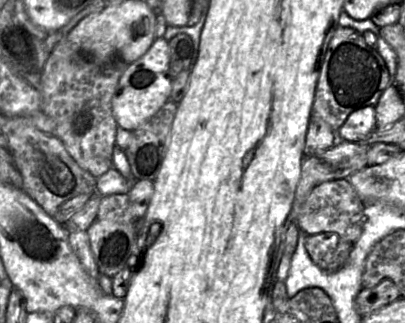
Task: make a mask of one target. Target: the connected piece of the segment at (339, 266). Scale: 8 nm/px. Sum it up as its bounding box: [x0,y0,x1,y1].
[306,232,354,275]

